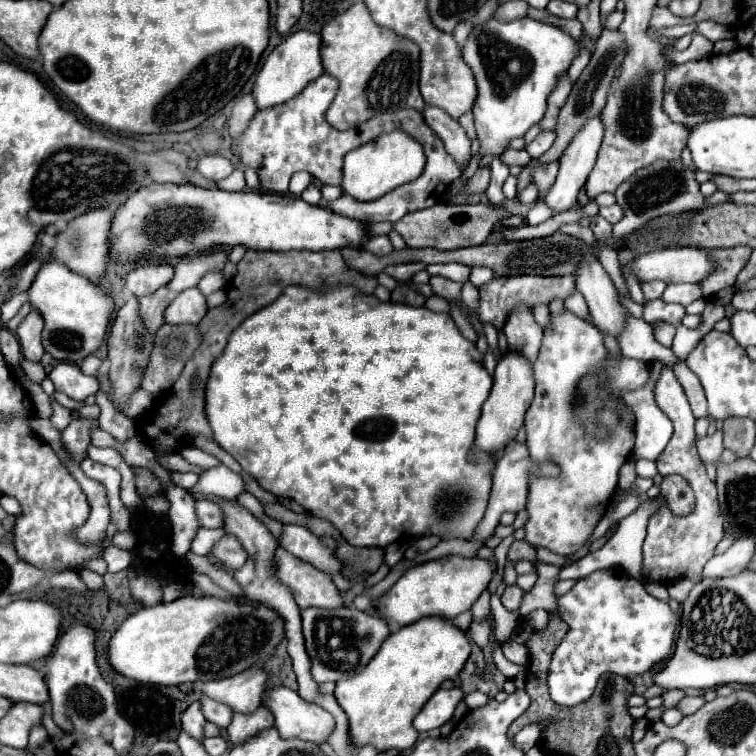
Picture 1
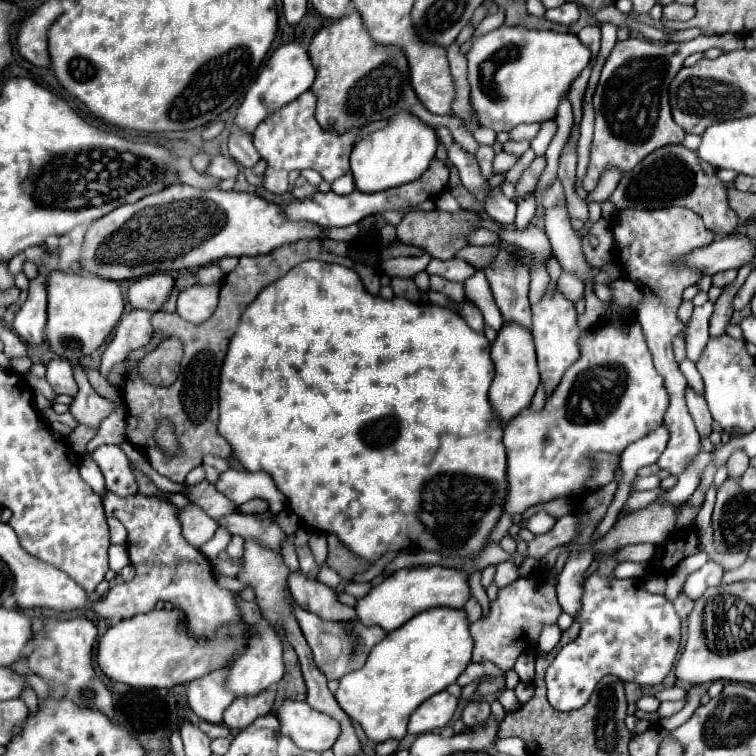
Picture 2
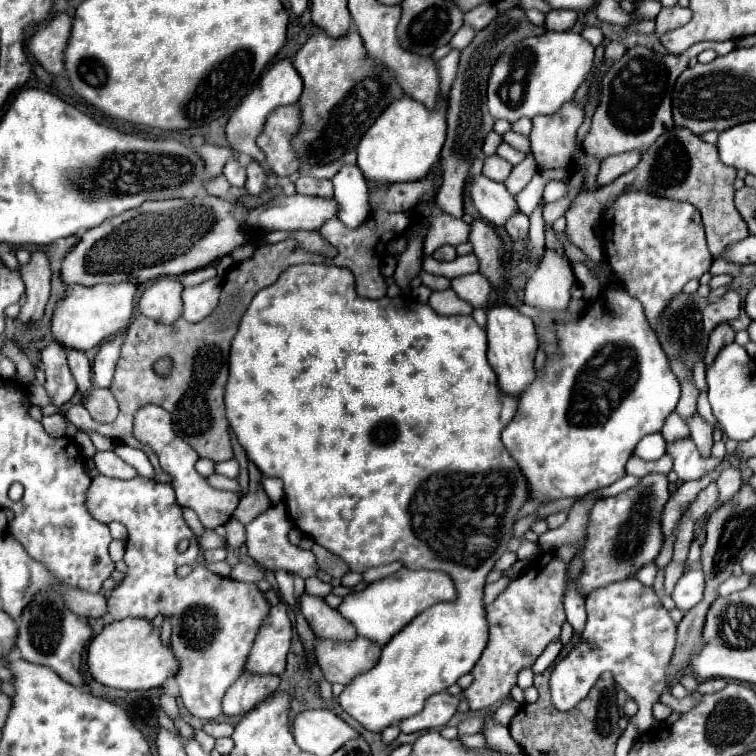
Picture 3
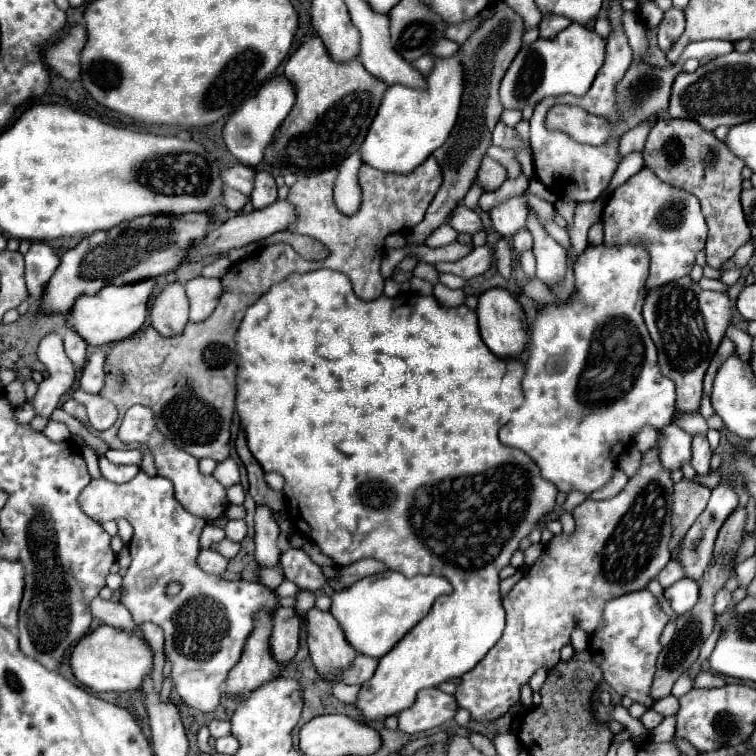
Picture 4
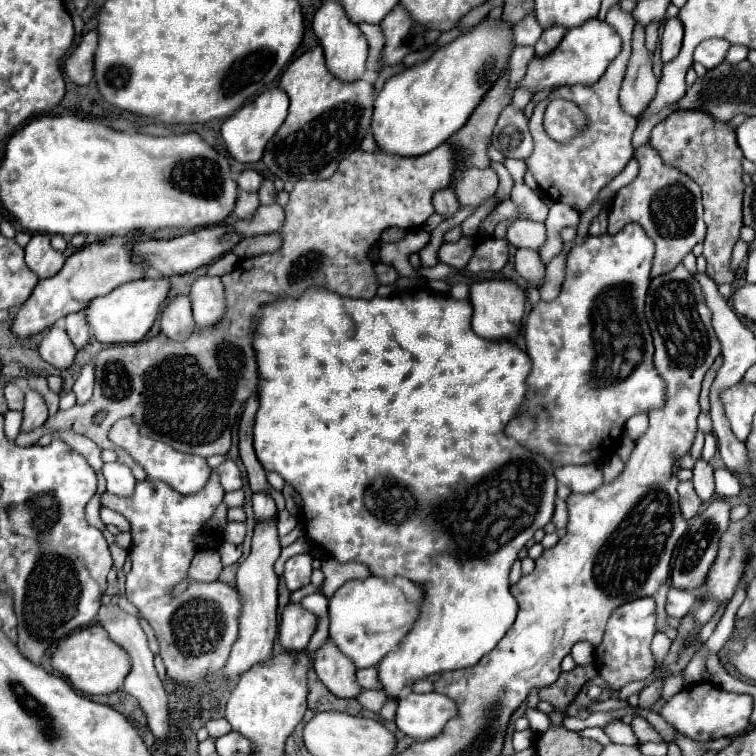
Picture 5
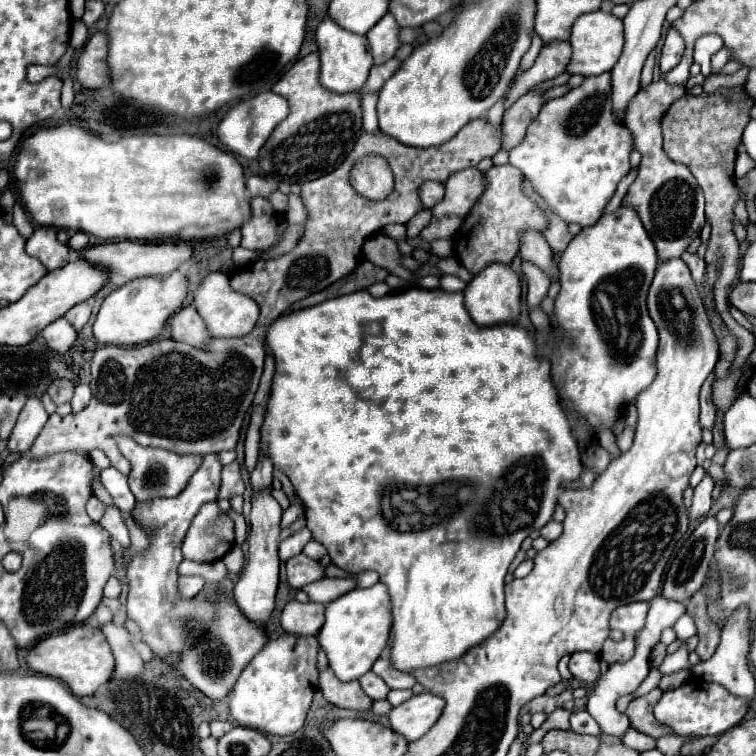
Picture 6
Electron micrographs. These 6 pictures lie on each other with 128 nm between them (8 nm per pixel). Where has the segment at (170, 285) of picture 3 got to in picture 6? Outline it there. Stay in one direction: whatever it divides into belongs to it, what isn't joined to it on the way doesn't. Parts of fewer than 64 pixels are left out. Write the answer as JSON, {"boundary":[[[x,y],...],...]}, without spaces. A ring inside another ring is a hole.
{"boundary":[[[194,306],[180,308],[180,312],[176,312],[176,316],[172,316],[170,320],[170,330],[174,340],[186,342],[194,348],[204,348],[212,338],[212,334],[208,332],[204,320],[200,318]]]}

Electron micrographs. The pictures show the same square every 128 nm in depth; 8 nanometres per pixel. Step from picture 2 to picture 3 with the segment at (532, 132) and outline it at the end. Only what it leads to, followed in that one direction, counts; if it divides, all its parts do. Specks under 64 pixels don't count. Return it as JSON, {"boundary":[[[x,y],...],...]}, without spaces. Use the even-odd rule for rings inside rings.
{"boundary":[[[526,156],[526,160],[524,162],[520,162],[518,166],[514,166],[512,168],[512,172],[510,172],[510,176],[506,178],[506,188],[512,192],[512,194],[516,194],[516,192],[522,192],[522,188],[526,188],[526,184],[532,180],[532,176],[538,172],[538,168],[536,168],[536,164],[534,164],[534,160],[530,158],[530,156]]]}

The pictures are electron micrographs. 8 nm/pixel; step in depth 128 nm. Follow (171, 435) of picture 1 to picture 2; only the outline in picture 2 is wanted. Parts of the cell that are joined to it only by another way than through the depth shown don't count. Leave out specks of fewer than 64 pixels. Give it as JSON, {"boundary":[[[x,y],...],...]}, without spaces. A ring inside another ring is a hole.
{"boundary":[[[296,240],[290,242],[288,248],[296,248],[296,252],[292,252],[292,256],[296,256],[296,262],[286,262],[286,246],[278,248],[270,254],[260,254],[260,256],[242,256],[238,266],[222,280],[222,288],[220,288],[220,302],[216,312],[202,324],[190,324],[186,320],[182,320],[176,312],[168,314],[164,310],[152,314],[150,324],[152,324],[152,334],[160,334],[162,340],[166,338],[178,338],[184,346],[184,358],[182,358],[182,366],[180,366],[180,374],[176,384],[172,386],[154,386],[148,384],[140,372],[138,372],[138,364],[140,360],[146,356],[144,348],[138,348],[134,352],[128,354],[128,362],[126,362],[126,370],[122,374],[124,384],[122,384],[122,396],[126,400],[126,440],[138,448],[144,450],[144,454],[148,456],[152,468],[156,472],[160,472],[162,476],[170,478],[172,482],[182,484],[186,474],[202,464],[202,458],[206,454],[212,456],[220,456],[220,458],[228,458],[232,454],[232,448],[228,444],[228,440],[224,440],[224,436],[218,434],[218,384],[220,384],[220,368],[230,344],[230,338],[236,332],[238,320],[242,316],[242,312],[246,310],[246,306],[258,296],[258,292],[262,288],[266,288],[268,284],[276,282],[278,278],[282,278],[290,268],[294,268],[296,264],[304,262],[304,260],[322,260],[322,262],[334,262],[334,264],[344,264],[348,268],[352,268],[360,278],[364,288],[370,294],[378,294],[380,292],[380,274],[376,268],[368,268],[366,264],[360,262],[348,262],[348,256],[336,256],[330,254],[322,248],[320,240]],[[156,416],[164,416],[168,420],[172,420],[174,428],[176,428],[176,436],[180,436],[180,446],[184,448],[184,456],[176,456],[176,460],[168,460],[160,448],[156,448],[156,444],[152,442],[152,424],[156,424]]]}

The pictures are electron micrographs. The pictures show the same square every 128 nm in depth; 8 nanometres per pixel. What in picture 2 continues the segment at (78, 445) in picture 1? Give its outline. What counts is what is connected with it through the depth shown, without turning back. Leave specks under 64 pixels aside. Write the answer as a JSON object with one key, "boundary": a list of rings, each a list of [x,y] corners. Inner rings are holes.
{"boundary":[[[74,364],[74,378],[78,382],[78,394],[70,404],[70,414],[78,420],[78,424],[100,426],[100,420],[114,412],[116,406],[96,394],[96,390],[88,382],[86,368],[82,364]]]}

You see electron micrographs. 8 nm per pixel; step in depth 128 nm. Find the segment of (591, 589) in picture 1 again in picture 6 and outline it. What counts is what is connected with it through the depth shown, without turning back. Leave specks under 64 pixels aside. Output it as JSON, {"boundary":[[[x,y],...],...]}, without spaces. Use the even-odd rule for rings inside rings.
{"boundary":[[[632,602],[616,608],[610,614],[610,638],[606,638],[600,658],[608,664],[612,660],[628,660],[634,648],[634,636],[644,626],[648,602]]]}

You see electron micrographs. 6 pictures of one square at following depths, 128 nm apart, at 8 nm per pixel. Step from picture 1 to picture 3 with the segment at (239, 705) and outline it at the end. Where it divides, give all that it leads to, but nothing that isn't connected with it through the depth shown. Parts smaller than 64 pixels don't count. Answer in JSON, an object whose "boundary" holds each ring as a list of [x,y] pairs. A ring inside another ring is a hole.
{"boundary":[[[284,602],[272,606],[264,620],[252,652],[246,662],[246,670],[258,674],[282,674],[286,668],[286,656],[292,644],[292,622]]]}

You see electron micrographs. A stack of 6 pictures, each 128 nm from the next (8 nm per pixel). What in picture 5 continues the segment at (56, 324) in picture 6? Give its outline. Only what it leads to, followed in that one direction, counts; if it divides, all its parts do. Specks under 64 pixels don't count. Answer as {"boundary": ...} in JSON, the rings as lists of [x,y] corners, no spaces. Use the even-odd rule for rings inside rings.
{"boundary":[[[52,326],[44,336],[44,340],[40,342],[38,350],[46,362],[58,368],[68,368],[74,362],[74,356],[78,352],[62,326]]]}

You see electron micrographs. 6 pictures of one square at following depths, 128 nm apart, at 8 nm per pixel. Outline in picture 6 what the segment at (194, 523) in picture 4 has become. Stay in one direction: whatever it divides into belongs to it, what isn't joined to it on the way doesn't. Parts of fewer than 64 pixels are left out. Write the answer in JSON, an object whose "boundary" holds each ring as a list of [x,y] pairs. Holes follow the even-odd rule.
{"boundary":[[[206,454],[202,460],[202,466],[194,472],[188,486],[176,496],[176,498],[160,498],[136,504],[134,518],[142,526],[154,526],[156,532],[150,538],[150,548],[144,556],[132,556],[132,562],[128,566],[128,616],[140,626],[144,642],[152,648],[152,652],[160,658],[182,652],[192,644],[200,632],[206,630],[206,622],[214,614],[214,604],[206,598],[192,598],[184,600],[176,594],[176,580],[178,580],[178,564],[182,562],[182,540],[186,536],[186,530],[190,528],[192,518],[196,516],[198,508],[204,502],[216,500],[216,492],[220,486],[220,472],[222,464],[218,454]]]}

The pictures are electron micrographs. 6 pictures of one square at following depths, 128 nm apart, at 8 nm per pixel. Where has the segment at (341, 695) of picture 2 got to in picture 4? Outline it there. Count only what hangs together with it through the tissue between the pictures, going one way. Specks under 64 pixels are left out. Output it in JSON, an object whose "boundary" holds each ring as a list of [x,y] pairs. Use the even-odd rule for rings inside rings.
{"boundary":[[[316,270],[316,272],[306,272],[306,274],[296,274],[296,276],[290,276],[288,280],[280,282],[280,284],[274,284],[270,288],[270,292],[266,292],[256,304],[252,304],[248,310],[246,310],[246,316],[236,332],[236,346],[238,346],[238,398],[236,398],[236,412],[240,416],[240,422],[244,424],[244,430],[246,430],[246,436],[248,436],[248,448],[250,452],[256,456],[256,460],[260,462],[260,466],[264,468],[264,472],[278,472],[284,476],[286,480],[286,498],[288,498],[288,518],[290,518],[290,524],[294,526],[294,530],[302,536],[306,536],[308,540],[316,542],[320,546],[320,550],[330,556],[338,566],[348,566],[360,558],[374,558],[374,560],[380,560],[384,562],[390,570],[396,570],[396,572],[402,572],[404,576],[414,576],[414,574],[438,574],[438,576],[444,576],[450,584],[452,584],[452,594],[448,596],[440,596],[434,600],[432,604],[432,610],[428,612],[428,616],[424,616],[424,620],[420,620],[420,624],[416,624],[416,628],[412,628],[412,632],[408,632],[408,636],[404,636],[404,640],[400,640],[400,644],[396,644],[396,648],[392,652],[388,652],[388,656],[384,656],[372,676],[372,680],[368,680],[368,684],[362,684],[362,690],[360,690],[360,696],[358,696],[358,702],[356,702],[356,708],[368,718],[368,720],[374,720],[374,718],[386,718],[386,716],[392,716],[392,714],[398,714],[400,710],[406,710],[414,704],[416,700],[416,694],[418,690],[422,688],[432,688],[432,686],[438,686],[440,682],[446,682],[446,680],[452,680],[452,678],[460,678],[464,672],[472,670],[484,654],[488,654],[488,650],[500,640],[502,632],[504,632],[504,624],[506,624],[506,610],[502,606],[502,594],[500,594],[500,570],[506,568],[510,564],[510,558],[512,554],[518,550],[518,544],[522,538],[528,538],[530,532],[534,528],[538,528],[538,522],[548,516],[550,512],[554,512],[556,508],[556,486],[548,480],[542,478],[540,474],[540,468],[536,466],[536,462],[526,456],[522,450],[516,450],[516,448],[510,448],[506,444],[502,444],[498,440],[498,430],[504,426],[510,420],[510,412],[516,410],[520,403],[524,399],[522,391],[522,378],[524,378],[524,362],[518,360],[518,358],[498,358],[496,354],[490,352],[490,348],[484,344],[478,328],[476,312],[470,310],[468,306],[454,306],[454,308],[444,308],[434,296],[422,296],[422,294],[412,294],[412,292],[404,292],[396,298],[386,298],[386,296],[380,296],[372,302],[364,302],[360,298],[354,296],[354,292],[351,286],[350,280],[342,274],[342,272],[332,272],[332,270]]]}

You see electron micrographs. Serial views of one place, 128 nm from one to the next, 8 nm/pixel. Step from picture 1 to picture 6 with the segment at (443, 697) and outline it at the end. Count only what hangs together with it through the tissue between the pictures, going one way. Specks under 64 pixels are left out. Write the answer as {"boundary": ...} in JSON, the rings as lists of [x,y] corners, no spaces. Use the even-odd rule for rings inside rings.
{"boundary":[[[422,692],[418,696],[412,696],[404,704],[392,708],[388,716],[390,726],[392,730],[404,734],[408,740],[418,740],[436,724],[444,706],[444,698],[430,692]]]}

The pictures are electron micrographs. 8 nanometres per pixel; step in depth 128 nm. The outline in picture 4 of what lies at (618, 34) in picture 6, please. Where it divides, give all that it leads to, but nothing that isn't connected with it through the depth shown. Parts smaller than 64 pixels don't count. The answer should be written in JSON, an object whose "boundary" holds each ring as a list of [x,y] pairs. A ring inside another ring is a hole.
{"boundary":[[[570,24],[552,40],[536,40],[530,46],[524,46],[512,66],[508,68],[504,82],[500,86],[500,100],[504,108],[524,108],[526,104],[538,104],[542,98],[574,94],[584,96],[598,70],[606,60],[606,40],[594,30],[588,30],[582,24]]]}

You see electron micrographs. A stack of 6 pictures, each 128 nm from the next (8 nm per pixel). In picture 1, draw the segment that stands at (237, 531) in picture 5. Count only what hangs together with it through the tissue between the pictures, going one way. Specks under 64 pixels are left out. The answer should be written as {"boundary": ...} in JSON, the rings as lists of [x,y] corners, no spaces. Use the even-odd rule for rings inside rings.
{"boundary":[[[226,534],[220,544],[216,544],[216,548],[212,550],[214,558],[218,558],[230,572],[234,572],[236,568],[240,568],[246,562],[246,552],[240,544],[240,540],[236,540],[236,536]]]}

